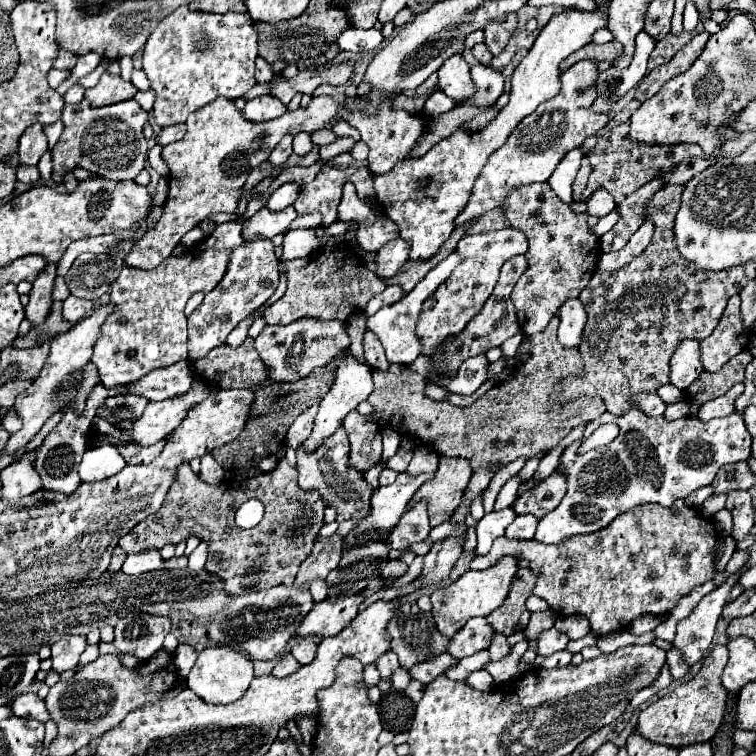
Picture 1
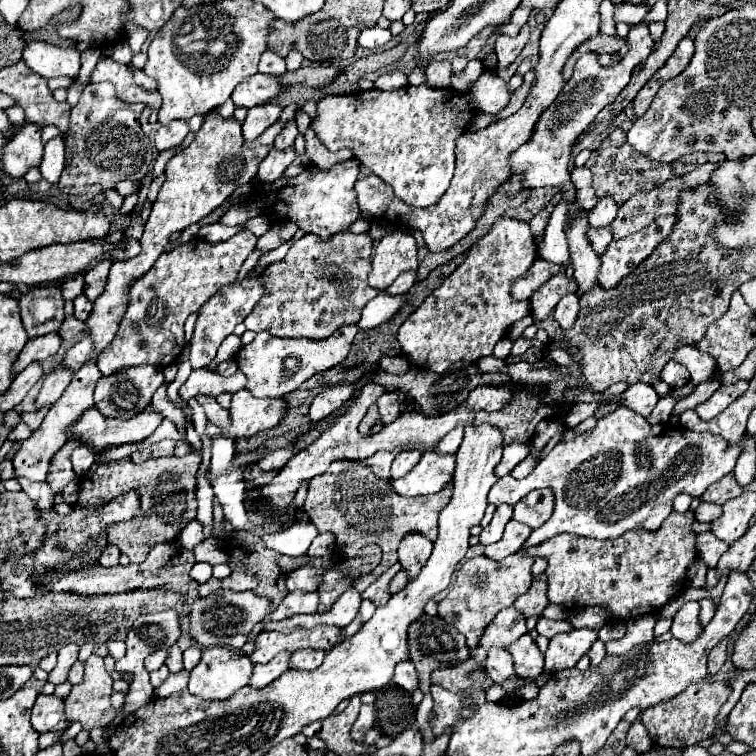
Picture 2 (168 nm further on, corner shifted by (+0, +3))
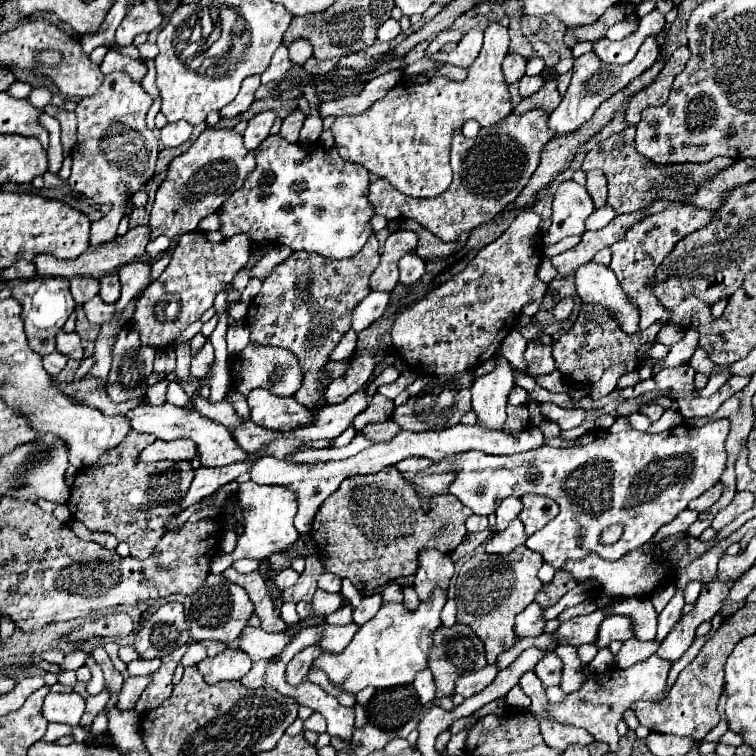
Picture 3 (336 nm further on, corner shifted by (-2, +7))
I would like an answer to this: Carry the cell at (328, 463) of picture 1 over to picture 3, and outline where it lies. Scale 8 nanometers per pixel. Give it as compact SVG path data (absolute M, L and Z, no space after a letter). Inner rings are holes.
M385 468L371 476L355 476L341 482L337 492L315 514L311 538L327 572L349 578L359 592L379 592L395 578L415 574L423 548L451 554L465 538L465 520L471 514L471 508L453 494L435 498L435 506L423 512L415 490L403 482L399 470Z

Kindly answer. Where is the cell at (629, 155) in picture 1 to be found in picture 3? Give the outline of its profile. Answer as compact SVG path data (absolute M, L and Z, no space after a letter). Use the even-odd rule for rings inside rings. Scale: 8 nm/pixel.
M627 126L623 132L613 134L611 138L595 144L583 162L583 170L593 170L599 168L603 170L605 178L607 178L607 186L609 186L609 206L617 212L617 214L627 214L627 212L635 212L635 210L643 210L647 206L651 206L655 200L673 200L679 202L679 198L691 196L697 192L697 188L701 184L705 184L707 180L711 180L717 172L721 172L723 168L733 166L733 158L727 156L717 156L707 164L673 164L673 166L655 166L653 162L649 162L647 158L643 158L637 150L635 150L635 128Z

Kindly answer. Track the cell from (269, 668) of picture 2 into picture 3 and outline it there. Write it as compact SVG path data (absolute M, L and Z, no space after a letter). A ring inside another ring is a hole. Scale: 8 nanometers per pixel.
M261 660L261 662L255 662L251 672L245 674L239 682L245 686L245 688L259 688L263 686L263 676L265 676L265 668L267 668L267 660Z

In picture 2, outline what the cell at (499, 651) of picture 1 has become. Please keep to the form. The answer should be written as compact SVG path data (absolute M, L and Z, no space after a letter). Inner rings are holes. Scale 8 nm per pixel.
M523 634L513 646L507 646L513 656L515 674L521 678L537 678L543 674L543 656L529 634Z

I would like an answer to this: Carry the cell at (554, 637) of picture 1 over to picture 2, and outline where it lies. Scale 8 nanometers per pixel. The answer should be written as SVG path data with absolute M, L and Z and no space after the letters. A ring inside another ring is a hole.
M585 628L555 634L545 652L545 672L575 666L577 660L589 652L589 648L595 640L597 640L597 632L585 630Z

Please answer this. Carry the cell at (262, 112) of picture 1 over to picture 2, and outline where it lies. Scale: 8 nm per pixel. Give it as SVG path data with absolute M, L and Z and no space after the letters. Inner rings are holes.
M259 104L247 110L247 118L243 122L243 136L247 140L255 140L265 128L279 120L283 106L277 104Z

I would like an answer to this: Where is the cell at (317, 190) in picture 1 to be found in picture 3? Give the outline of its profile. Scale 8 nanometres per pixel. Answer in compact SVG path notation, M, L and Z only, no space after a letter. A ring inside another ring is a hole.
M281 136L265 138L255 150L255 160L255 170L247 176L243 186L223 202L217 212L221 220L219 232L225 236L225 240L243 232L247 234L251 244L277 242L289 246L295 252L317 252L319 256L333 260L351 258L365 246L365 242L373 234L371 218L375 214L375 208L369 202L369 172L363 166L343 162L335 146L327 150L319 142L287 144Z

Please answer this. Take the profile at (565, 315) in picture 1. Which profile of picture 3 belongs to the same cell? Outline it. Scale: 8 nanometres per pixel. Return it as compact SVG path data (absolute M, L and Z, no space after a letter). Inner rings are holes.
M563 298L563 300L559 300L559 302L555 304L555 308L553 308L555 320L567 320L567 318L571 316L571 312L573 312L573 306L575 306L573 298Z

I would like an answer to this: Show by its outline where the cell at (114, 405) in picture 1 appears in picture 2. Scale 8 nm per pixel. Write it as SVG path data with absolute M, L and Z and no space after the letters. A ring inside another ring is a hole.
M135 366L121 374L113 374L113 378L101 378L95 388L95 408L103 416L111 418L133 418L141 410L145 410L151 402L155 390L163 384L163 372L155 366Z

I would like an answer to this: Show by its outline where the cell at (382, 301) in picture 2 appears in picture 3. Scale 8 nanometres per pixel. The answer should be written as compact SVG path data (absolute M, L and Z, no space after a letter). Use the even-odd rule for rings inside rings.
M369 292L353 310L351 314L351 328L355 332L361 332L365 328L369 328L385 310L389 302L389 294L383 292Z

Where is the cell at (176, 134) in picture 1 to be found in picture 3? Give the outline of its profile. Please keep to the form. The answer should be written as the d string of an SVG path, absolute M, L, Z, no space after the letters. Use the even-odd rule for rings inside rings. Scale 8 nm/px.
M175 122L175 124L167 124L163 130L161 130L161 142L165 148L177 148L181 146L183 142L189 140L193 132L193 126L189 122Z

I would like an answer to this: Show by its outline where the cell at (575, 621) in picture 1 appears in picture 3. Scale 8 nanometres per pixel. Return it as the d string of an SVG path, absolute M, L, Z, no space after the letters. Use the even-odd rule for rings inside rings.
M643 596L639 598L619 598L615 604L607 606L605 610L613 614L629 614L635 618L635 636L639 640L653 640L657 634L657 612L649 600Z

